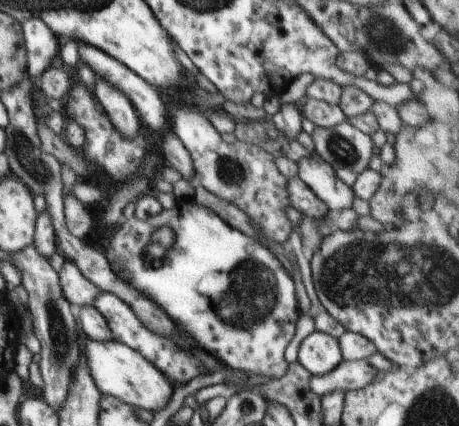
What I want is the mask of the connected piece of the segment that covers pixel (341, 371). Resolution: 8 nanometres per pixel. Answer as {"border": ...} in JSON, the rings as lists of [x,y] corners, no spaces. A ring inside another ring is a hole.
{"border":[[[343,360],[327,374],[312,375],[310,389],[319,397],[336,390],[356,391],[370,385],[376,372],[368,360]]]}

